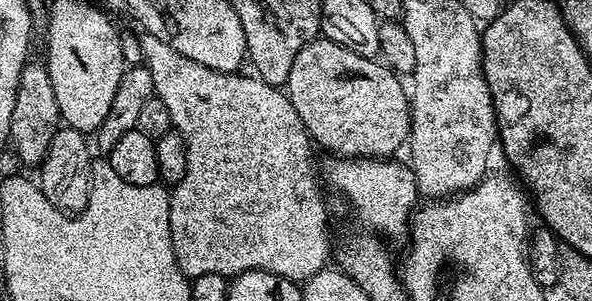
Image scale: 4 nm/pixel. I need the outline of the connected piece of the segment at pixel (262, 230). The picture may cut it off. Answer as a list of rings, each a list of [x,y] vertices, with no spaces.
[[[140,31],[138,38],[141,42],[145,66],[149,70],[149,74],[153,74],[155,95],[161,98],[161,102],[165,102],[166,108],[169,109],[171,127],[181,134],[181,138],[185,138],[187,147],[185,178],[181,178],[181,182],[170,189],[169,230],[173,238],[173,254],[179,269],[189,278],[200,276],[206,272],[219,272],[222,276],[234,278],[242,272],[260,268],[286,280],[306,282],[310,276],[317,274],[322,268],[328,267],[330,260],[327,259],[330,256],[332,259],[333,244],[331,248],[331,224],[327,221],[327,204],[323,201],[325,188],[321,183],[320,173],[317,171],[317,160],[315,164],[314,158],[311,157],[313,141],[307,135],[307,128],[301,122],[301,118],[297,118],[297,110],[293,110],[293,102],[288,98],[286,91],[282,87],[266,84],[264,80],[254,74],[243,76],[244,74],[239,72],[209,70],[209,66],[201,66],[201,62],[193,62],[193,58],[185,58],[185,54],[177,54],[177,50],[173,50],[173,46],[169,46],[169,42],[161,42],[161,38],[148,32]]]

